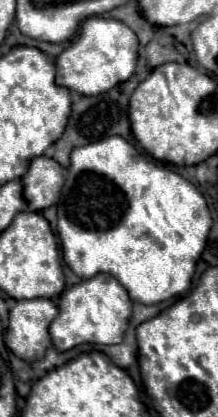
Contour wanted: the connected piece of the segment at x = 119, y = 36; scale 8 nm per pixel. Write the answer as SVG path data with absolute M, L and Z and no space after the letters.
M90 16L82 22L74 42L56 58L56 82L82 96L98 96L126 82L136 70L138 38L120 20Z

